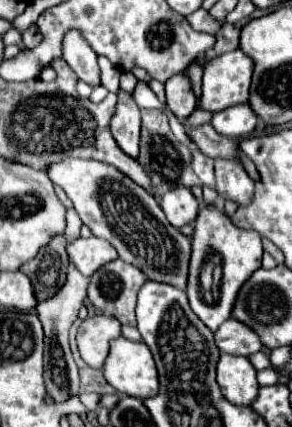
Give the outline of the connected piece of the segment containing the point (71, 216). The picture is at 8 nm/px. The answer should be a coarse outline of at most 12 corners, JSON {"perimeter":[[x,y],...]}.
{"perimeter":[[68,209],[68,243],[80,237],[80,221],[74,209]]}

